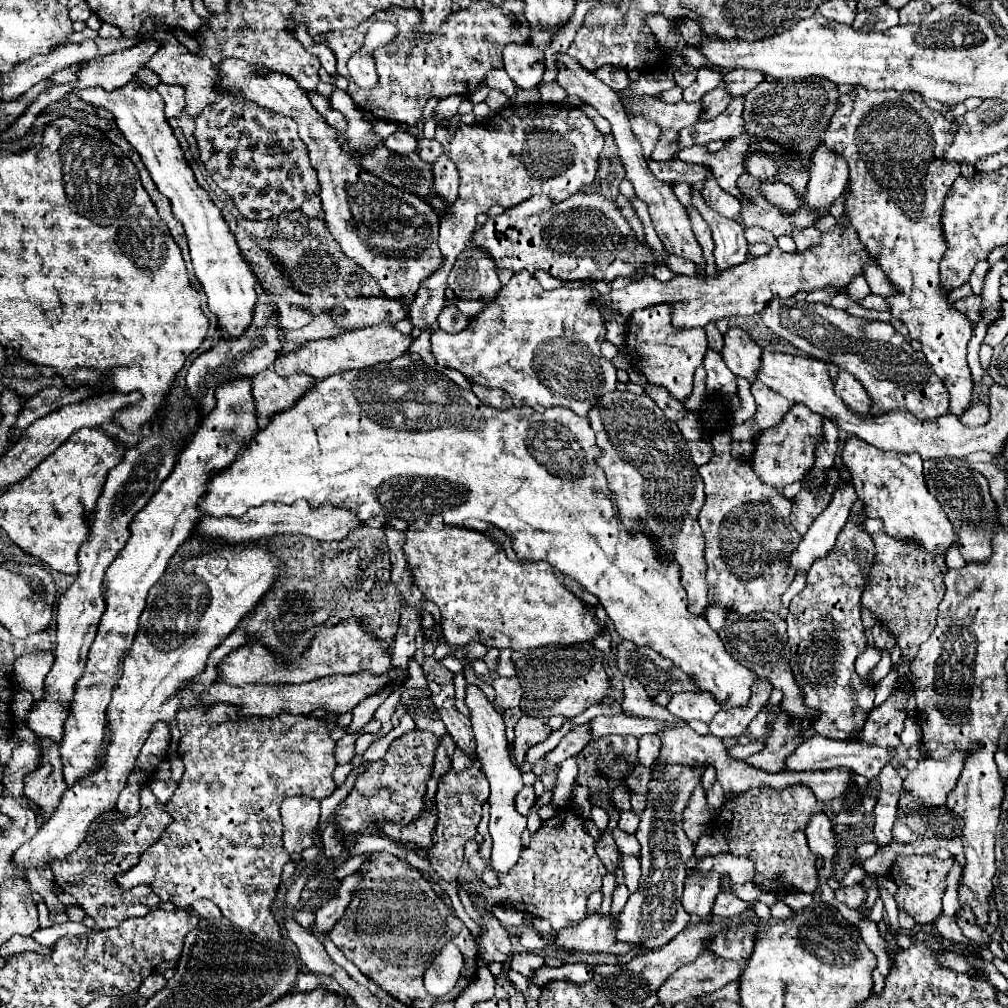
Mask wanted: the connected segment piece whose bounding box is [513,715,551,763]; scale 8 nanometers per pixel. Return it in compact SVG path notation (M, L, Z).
M523 715L517 725L515 725L515 743L513 743L513 759L517 763L523 763L523 757L527 753L527 749L535 743L541 743L545 741L547 737L551 735L551 729L535 719L535 717L529 717L529 715Z

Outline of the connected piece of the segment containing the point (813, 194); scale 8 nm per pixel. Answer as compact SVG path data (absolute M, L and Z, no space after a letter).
M819 145L811 157L813 165L809 169L809 183L803 195L809 211L815 213L815 221L829 215L831 205L843 195L849 181L849 167L839 155L827 151Z

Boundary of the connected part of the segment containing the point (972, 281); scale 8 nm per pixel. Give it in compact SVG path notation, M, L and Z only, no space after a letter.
M982 260L976 263L969 278L969 284L972 288L972 293L980 295L983 289L983 279L989 271L990 265L987 260Z

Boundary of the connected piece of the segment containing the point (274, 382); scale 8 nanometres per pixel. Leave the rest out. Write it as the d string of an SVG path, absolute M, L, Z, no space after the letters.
M273 369L257 373L253 377L253 399L257 417L269 419L283 409L293 407L297 399L313 387L313 383L315 379L311 379L309 375L291 375L291 379L283 379L281 375L275 375Z

